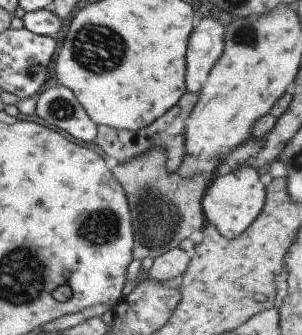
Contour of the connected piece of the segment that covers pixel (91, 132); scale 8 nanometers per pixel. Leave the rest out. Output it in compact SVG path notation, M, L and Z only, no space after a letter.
M60 83L46 87L46 91L38 95L36 115L84 143L96 143L100 135L98 123L90 117L78 95Z

